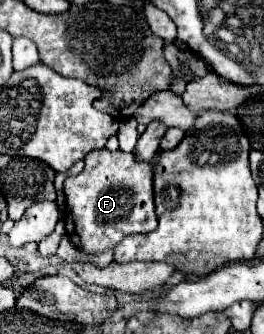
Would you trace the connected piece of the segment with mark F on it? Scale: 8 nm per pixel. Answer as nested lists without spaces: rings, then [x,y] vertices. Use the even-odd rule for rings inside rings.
[[[97,149],[85,157],[85,167],[79,175],[65,179],[65,231],[73,245],[85,253],[103,253],[115,247],[123,237],[149,233],[157,229],[155,205],[153,205],[153,163],[139,163],[133,153]]]

